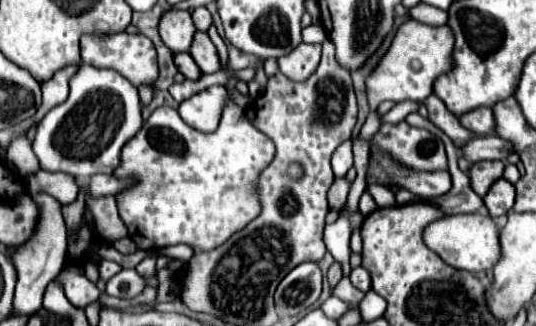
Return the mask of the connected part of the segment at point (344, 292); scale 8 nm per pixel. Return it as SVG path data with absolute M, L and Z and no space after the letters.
M345 277L337 287L335 287L335 291L333 291L333 295L337 295L337 297L341 297L343 301L347 301L347 305L349 305L349 309L353 309L353 307L359 307L359 303L351 303L351 299L355 299L355 301L361 301L361 297L363 297L363 293L361 291L355 291L353 289L353 285L349 285L349 279Z

